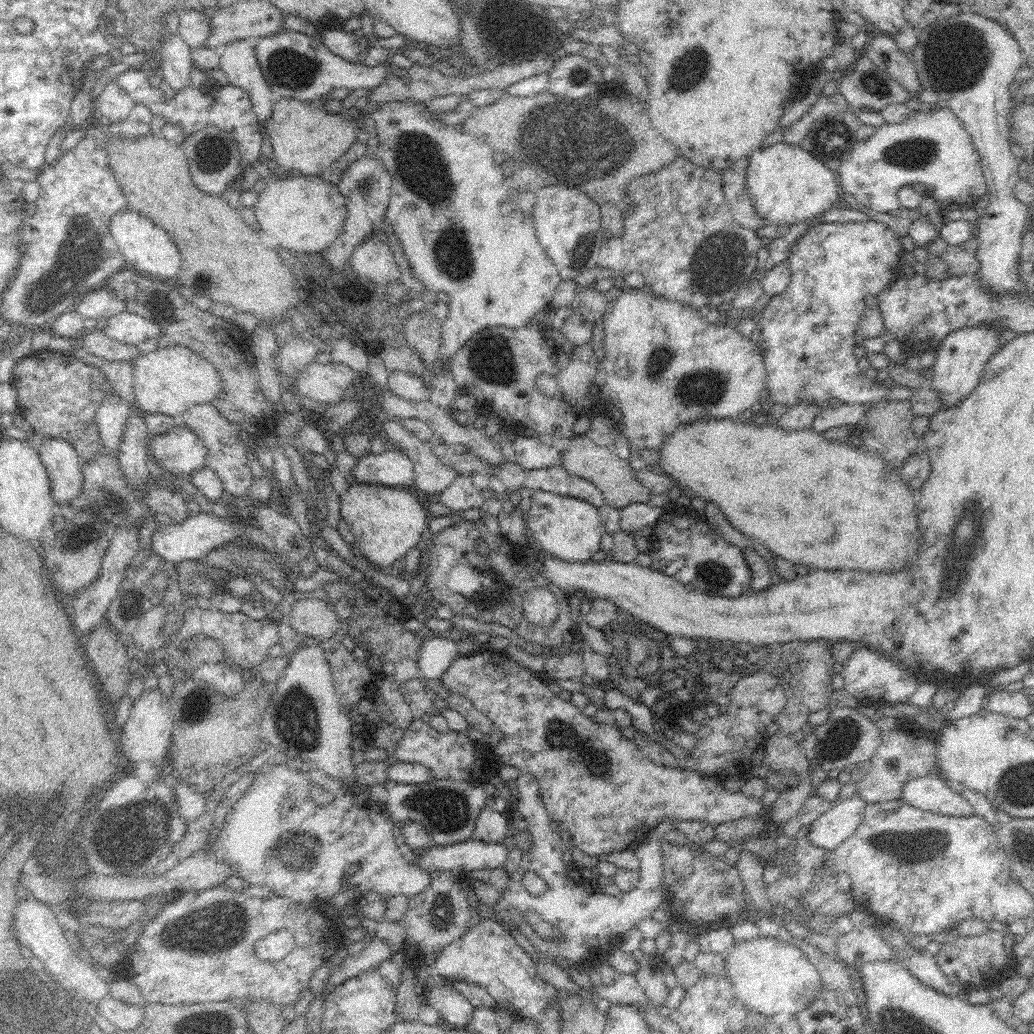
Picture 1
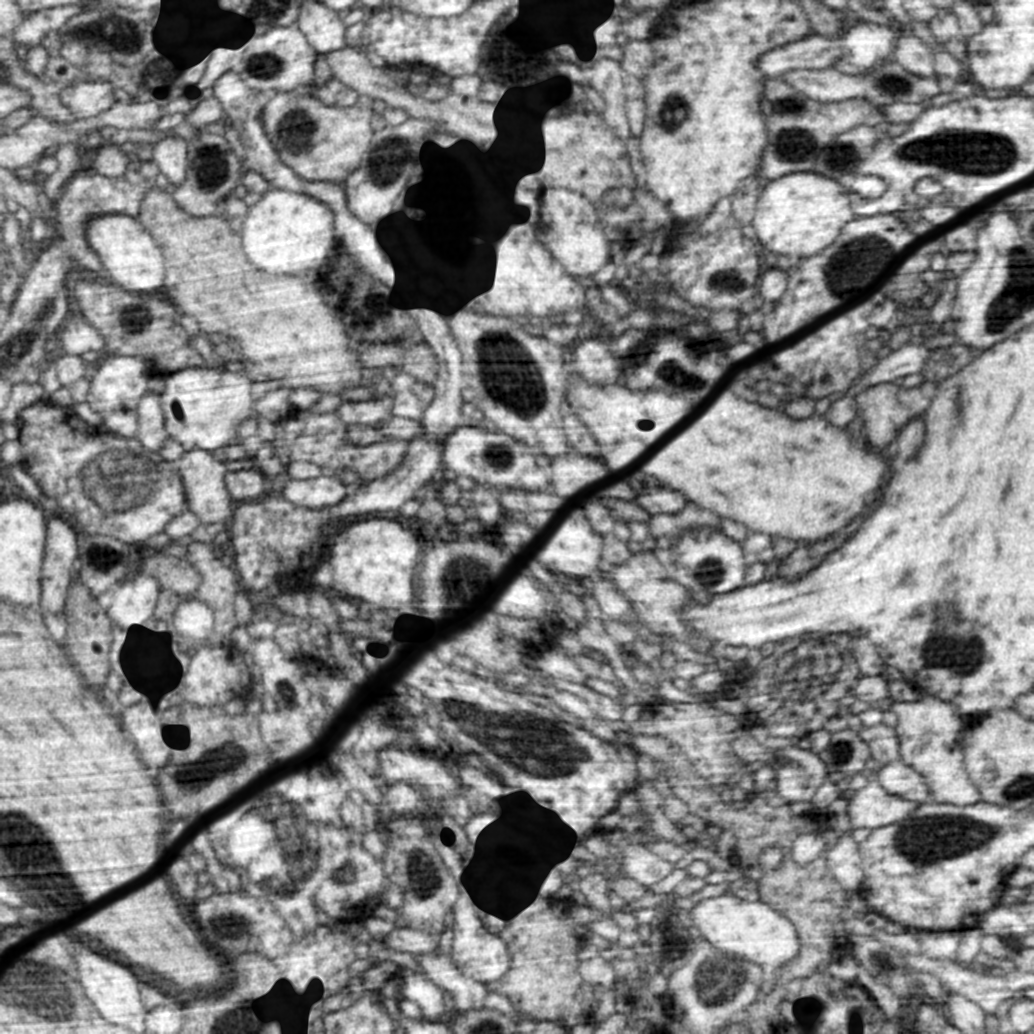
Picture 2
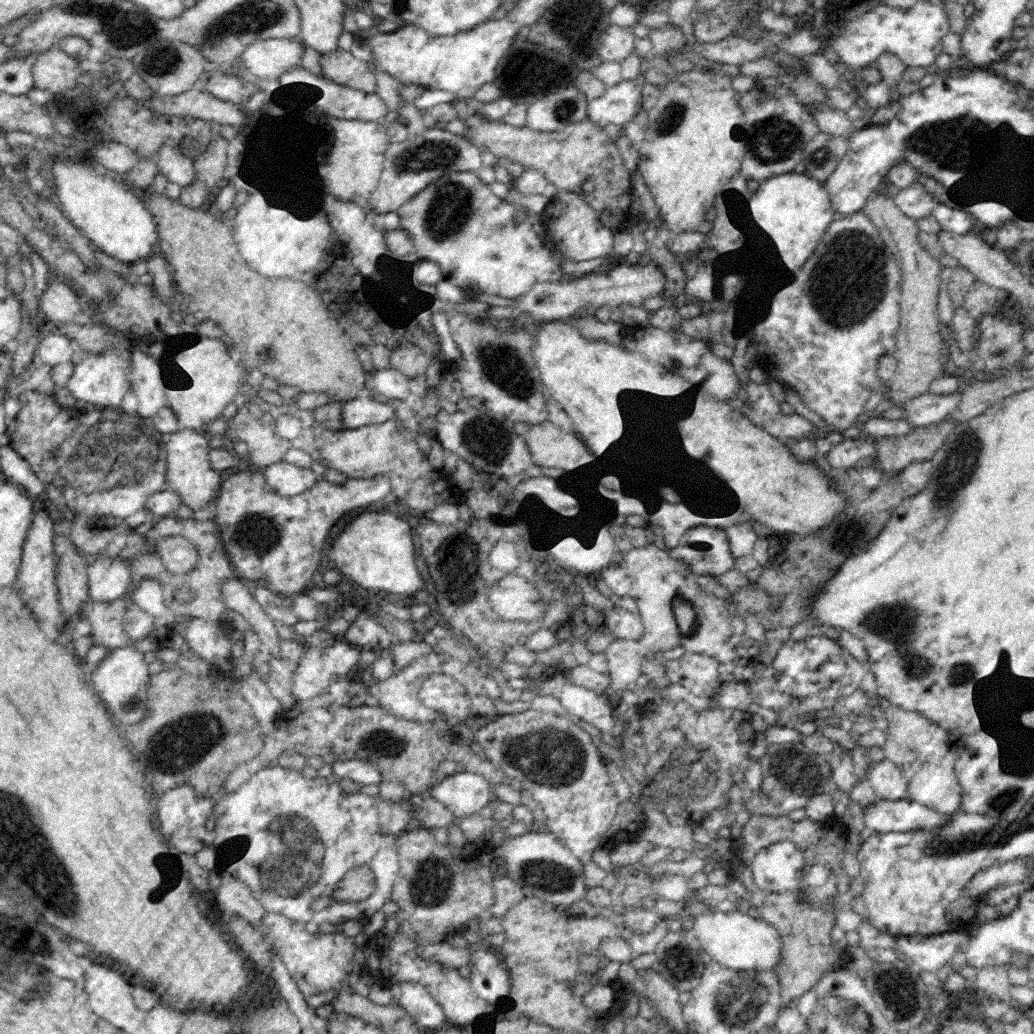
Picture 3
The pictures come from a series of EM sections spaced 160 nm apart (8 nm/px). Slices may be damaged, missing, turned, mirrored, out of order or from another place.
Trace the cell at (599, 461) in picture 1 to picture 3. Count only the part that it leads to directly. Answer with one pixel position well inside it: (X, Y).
(551, 448)

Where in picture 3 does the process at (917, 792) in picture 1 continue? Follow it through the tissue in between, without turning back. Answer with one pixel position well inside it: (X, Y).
(889, 782)

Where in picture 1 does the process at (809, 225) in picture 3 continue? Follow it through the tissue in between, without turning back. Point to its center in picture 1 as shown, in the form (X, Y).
(786, 184)

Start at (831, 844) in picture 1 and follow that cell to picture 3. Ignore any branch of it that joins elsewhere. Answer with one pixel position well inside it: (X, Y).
(905, 816)

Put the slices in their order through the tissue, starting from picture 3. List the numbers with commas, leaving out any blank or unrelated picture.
3, 2, 1

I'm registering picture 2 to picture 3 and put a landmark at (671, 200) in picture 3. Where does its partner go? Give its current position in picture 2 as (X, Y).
(676, 208)

